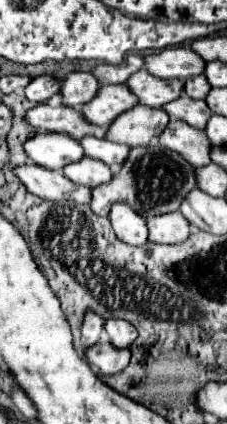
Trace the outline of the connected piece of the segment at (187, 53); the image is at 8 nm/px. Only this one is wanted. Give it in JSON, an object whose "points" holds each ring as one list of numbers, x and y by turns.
{"points":[[169,47,145,57,147,71,163,79,187,79,193,75,201,75,207,65,191,47]]}

